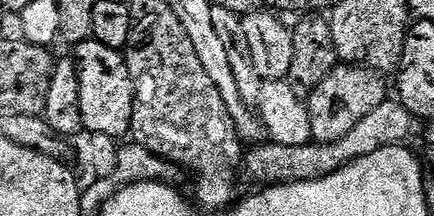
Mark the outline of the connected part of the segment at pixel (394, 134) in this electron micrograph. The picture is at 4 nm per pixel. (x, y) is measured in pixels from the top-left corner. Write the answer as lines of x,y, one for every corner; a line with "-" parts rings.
389,98
377,106
354,130
349,130
338,142
326,142
317,144
315,142
306,146
282,146
271,142
256,142
252,148
243,153
242,172
252,180
257,180
257,185
271,186
274,184
289,184
290,182
302,182
303,180
317,180
326,178
326,174
334,174
342,170
350,162
358,158
366,158
366,154
374,154
374,150
382,150
386,146
404,144
407,136
412,132
414,118
402,106
399,99

